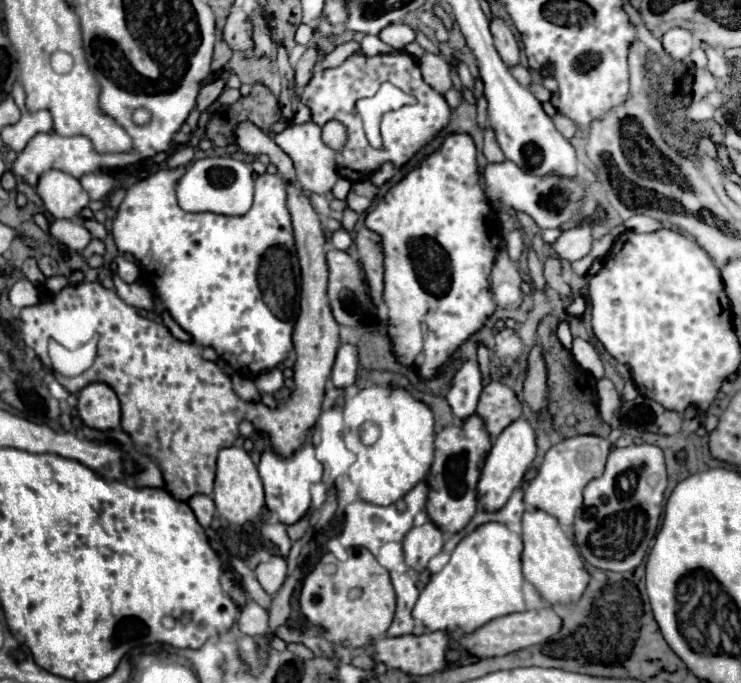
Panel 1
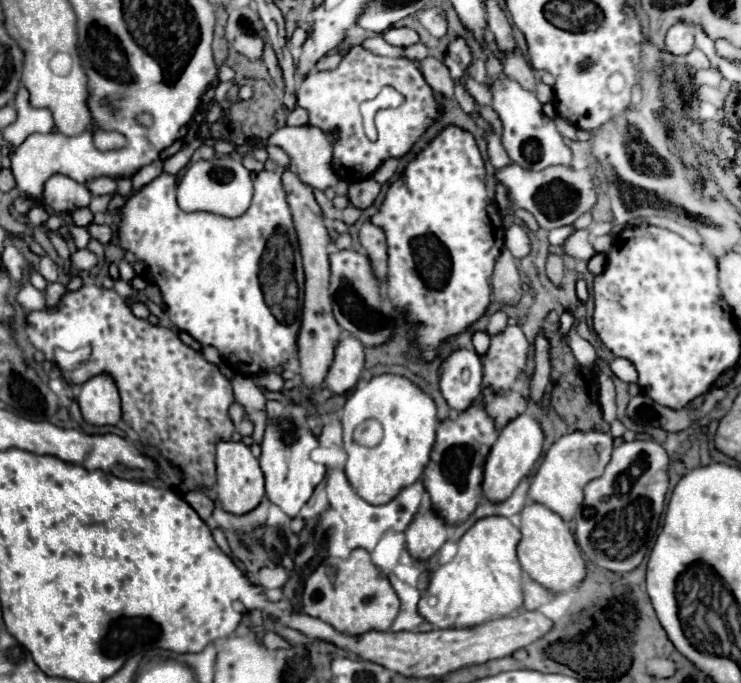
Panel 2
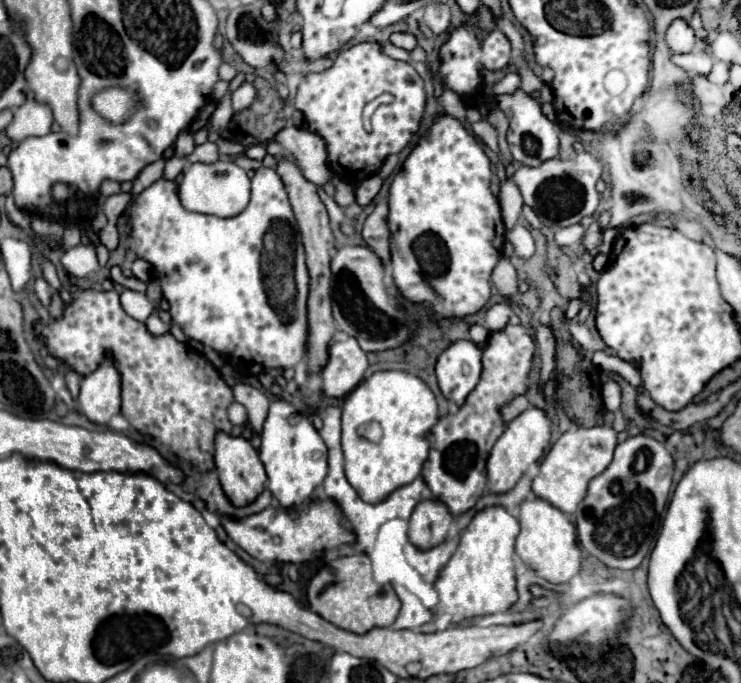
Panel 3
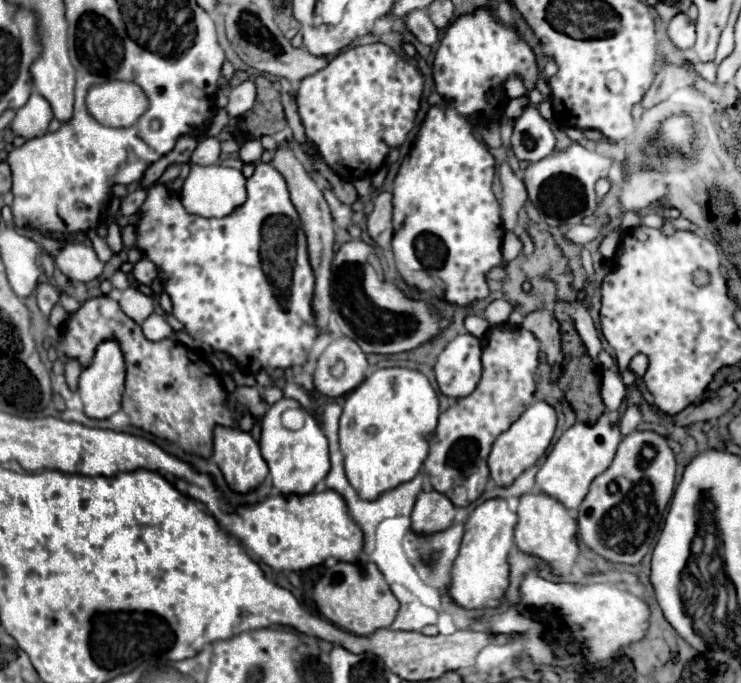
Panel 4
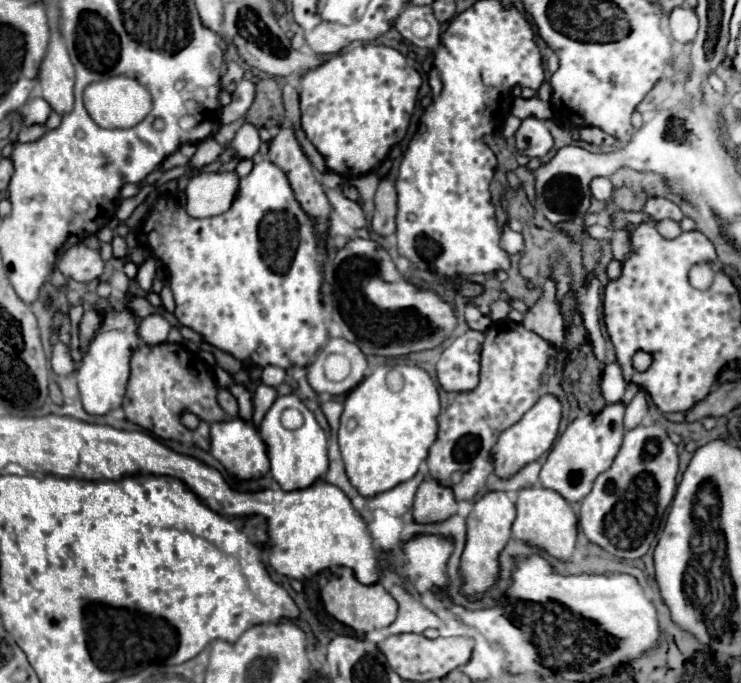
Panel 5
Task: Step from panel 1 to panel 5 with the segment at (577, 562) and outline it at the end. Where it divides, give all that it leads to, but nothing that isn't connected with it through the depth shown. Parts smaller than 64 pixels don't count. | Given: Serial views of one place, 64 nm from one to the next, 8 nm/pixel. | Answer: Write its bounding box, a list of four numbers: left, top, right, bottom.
[512,486,578,560]

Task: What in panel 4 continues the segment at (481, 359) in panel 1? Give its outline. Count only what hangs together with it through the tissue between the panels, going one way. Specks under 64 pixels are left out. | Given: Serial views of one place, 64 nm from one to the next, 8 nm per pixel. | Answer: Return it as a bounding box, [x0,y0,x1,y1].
[464,315,489,338]

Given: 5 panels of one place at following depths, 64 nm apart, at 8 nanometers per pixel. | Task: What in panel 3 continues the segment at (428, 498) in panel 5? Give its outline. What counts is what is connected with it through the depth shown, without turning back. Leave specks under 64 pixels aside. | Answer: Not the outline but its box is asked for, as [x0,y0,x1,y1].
[408,498,454,550]

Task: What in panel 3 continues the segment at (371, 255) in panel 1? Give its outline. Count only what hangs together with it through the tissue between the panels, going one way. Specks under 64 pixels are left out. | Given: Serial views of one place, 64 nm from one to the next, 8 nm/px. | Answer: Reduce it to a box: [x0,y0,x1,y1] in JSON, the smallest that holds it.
[362,200,390,262]

